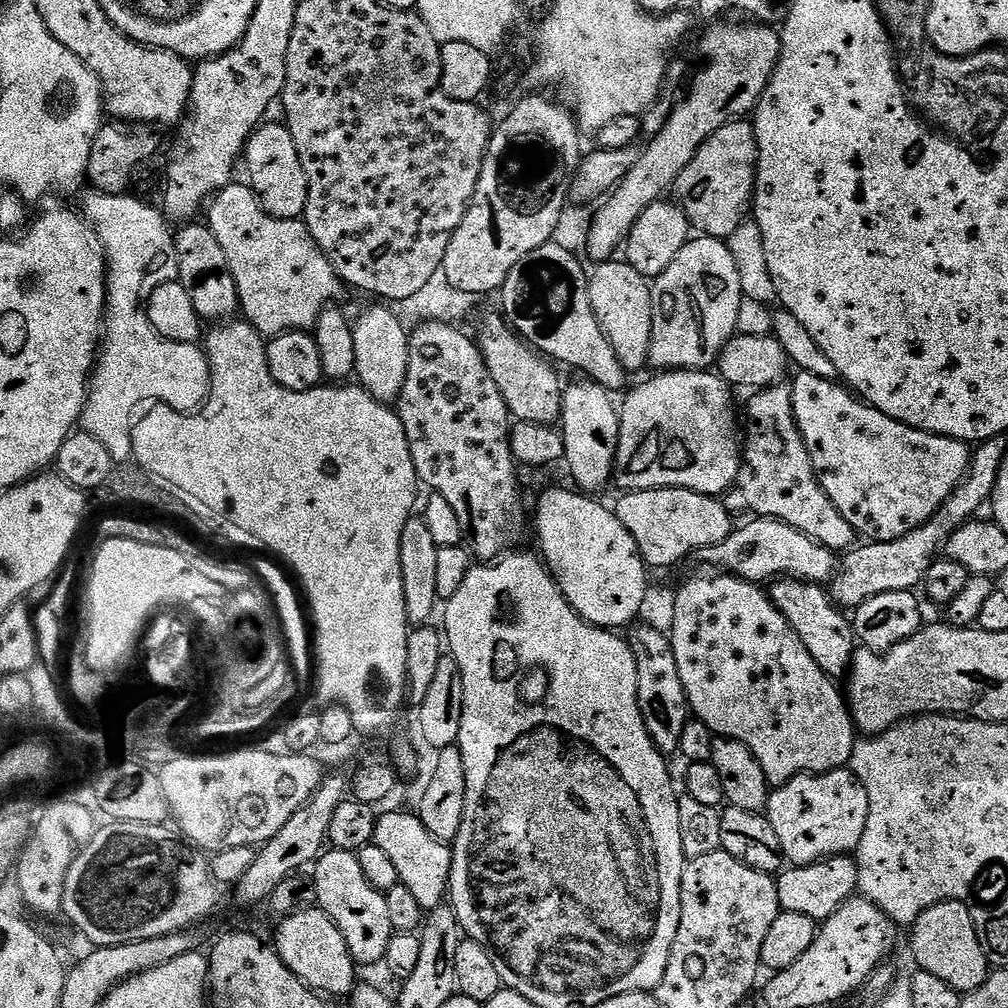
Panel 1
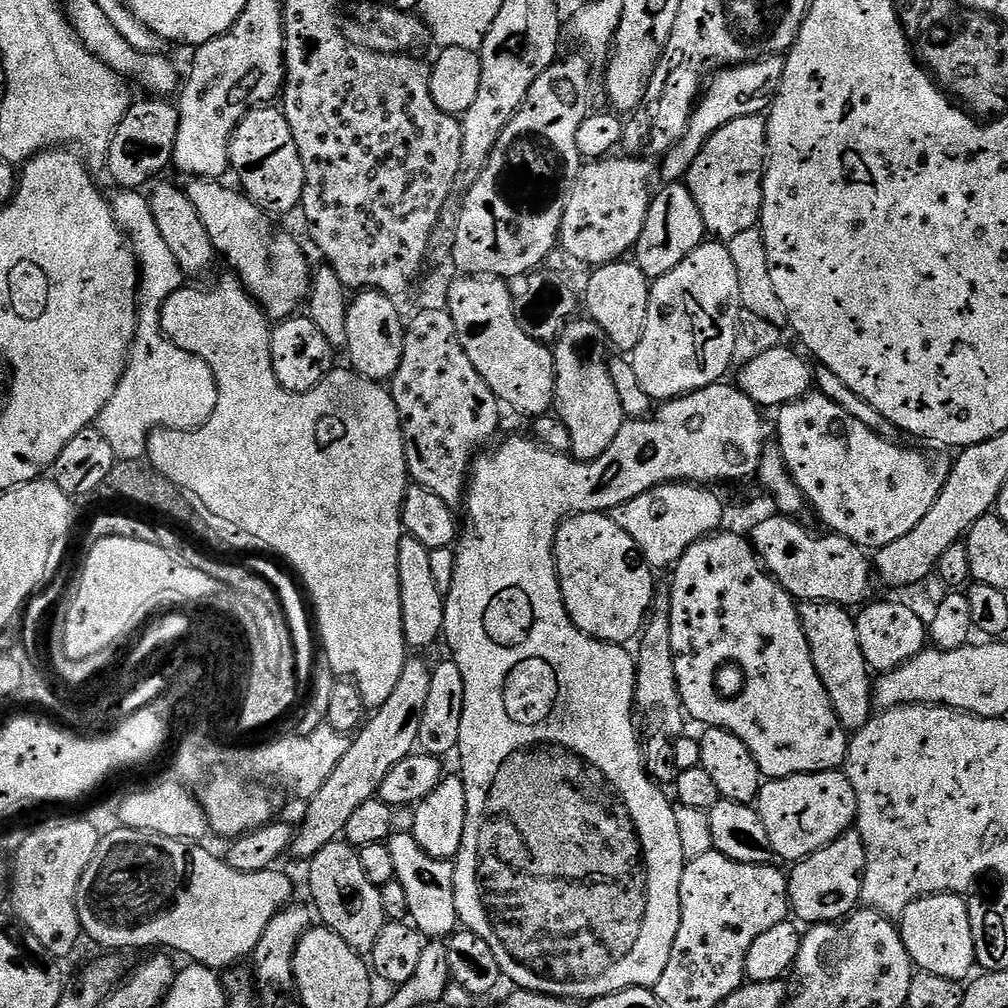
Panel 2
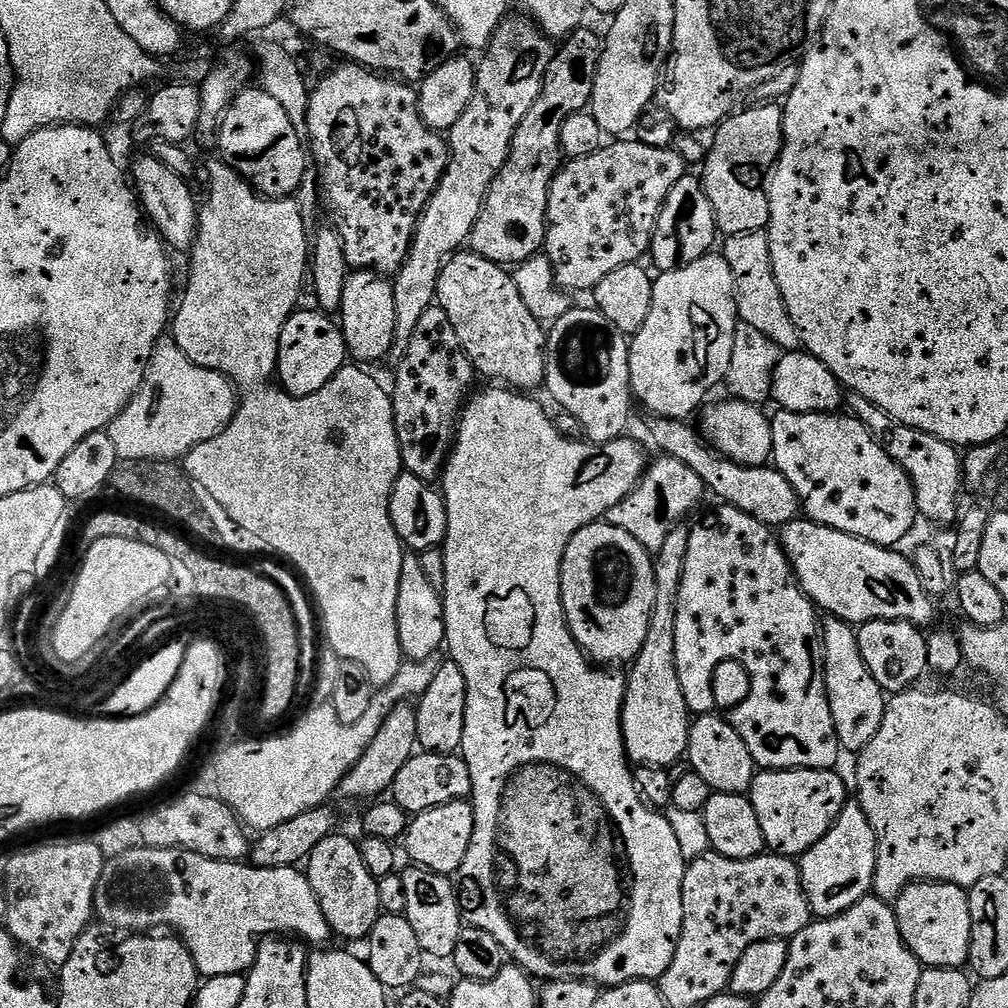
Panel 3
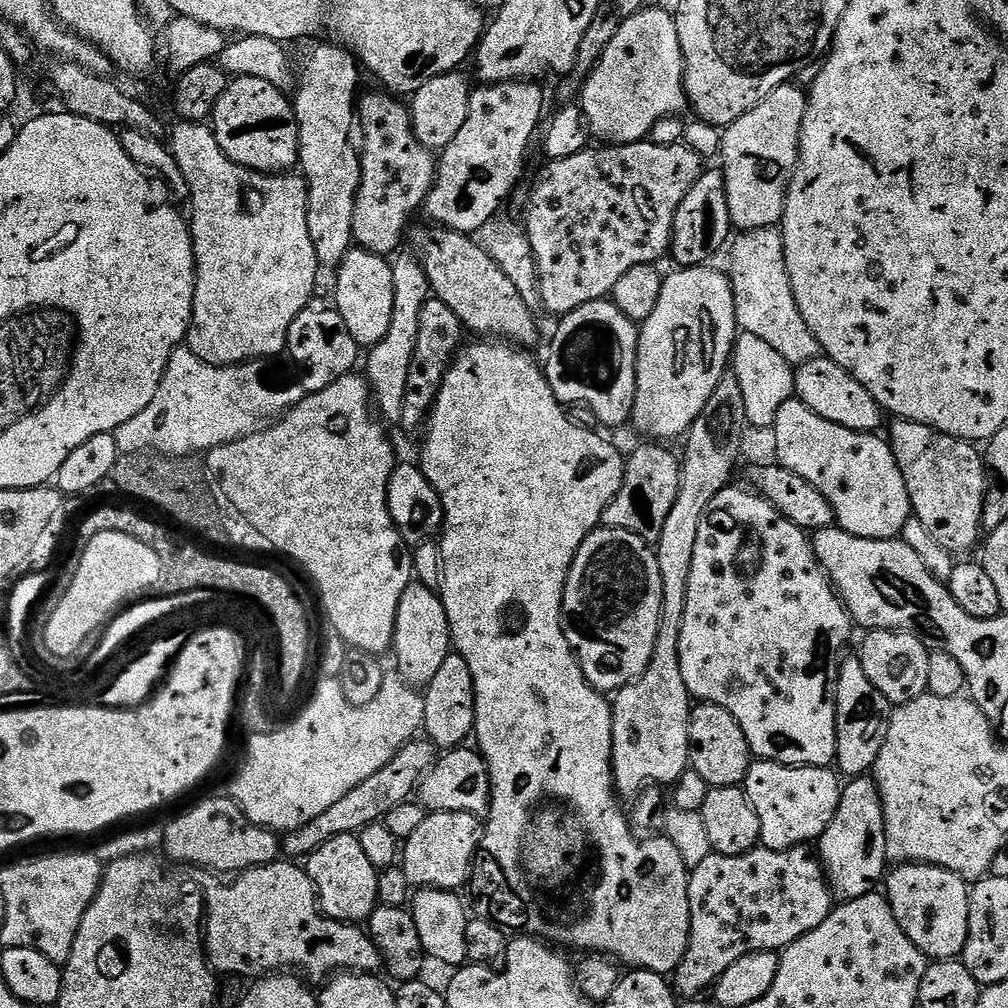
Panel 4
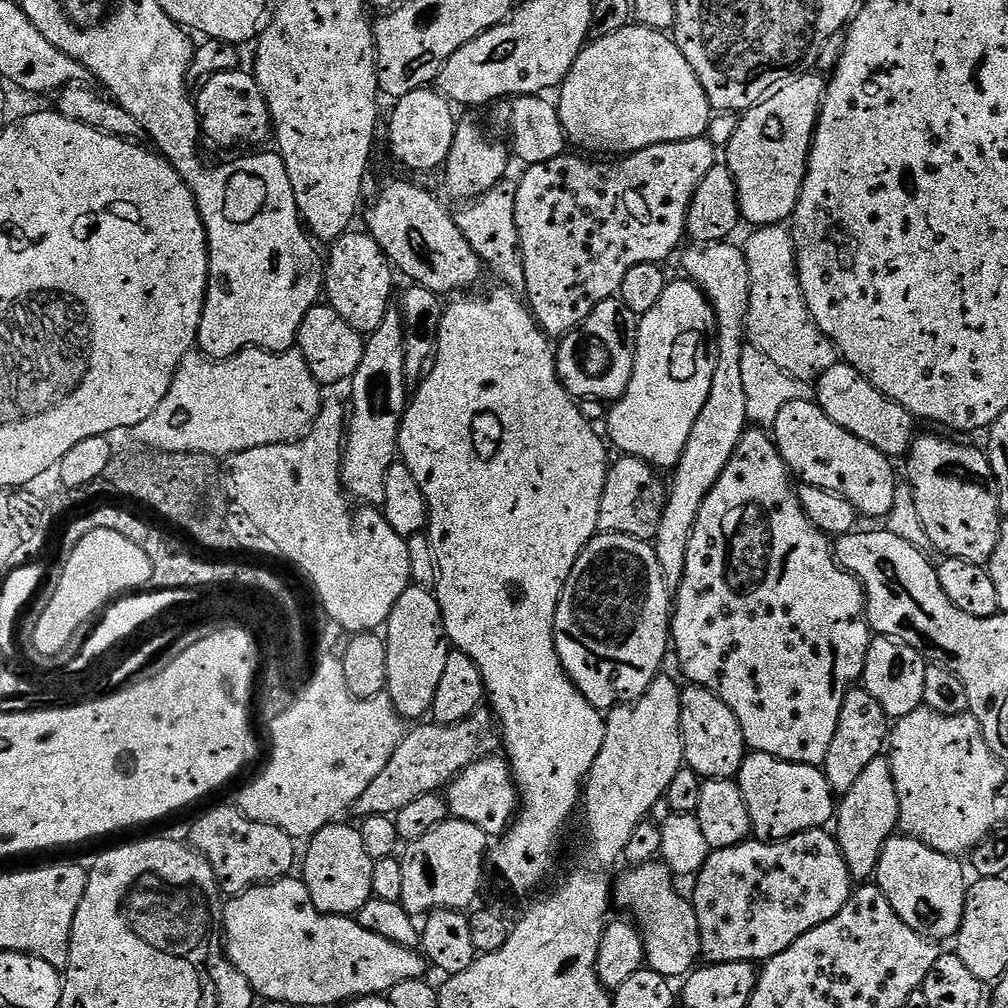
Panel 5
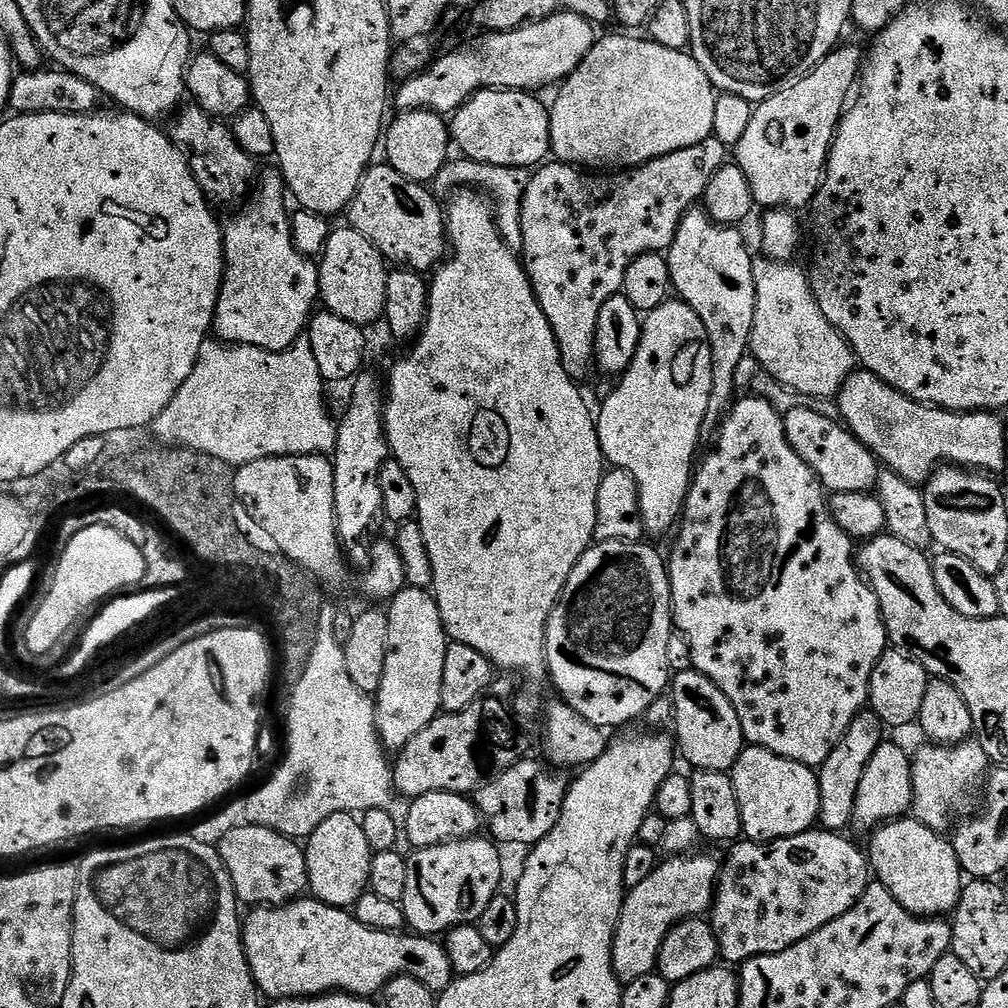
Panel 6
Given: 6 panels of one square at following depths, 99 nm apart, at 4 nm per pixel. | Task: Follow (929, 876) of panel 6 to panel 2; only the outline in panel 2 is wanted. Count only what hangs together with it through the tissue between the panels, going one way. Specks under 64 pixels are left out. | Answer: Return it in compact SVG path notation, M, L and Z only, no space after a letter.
M943 892L924 896L906 906L904 915L899 917L898 927L912 963L919 971L957 982L967 981L973 975L972 968L977 967L974 930L970 930L968 900L963 895Z

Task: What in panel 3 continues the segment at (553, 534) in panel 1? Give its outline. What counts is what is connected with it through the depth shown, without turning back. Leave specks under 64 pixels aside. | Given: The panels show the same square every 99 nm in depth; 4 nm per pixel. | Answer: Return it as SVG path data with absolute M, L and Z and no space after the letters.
M607 522L588 524L578 530L578 534L570 538L570 546L566 546L566 554L562 558L560 585L564 617L577 646L601 665L631 665L646 642L646 634L650 634L650 618L654 614L656 587L653 553L646 551L634 538L630 538L626 530L618 530L618 526Z

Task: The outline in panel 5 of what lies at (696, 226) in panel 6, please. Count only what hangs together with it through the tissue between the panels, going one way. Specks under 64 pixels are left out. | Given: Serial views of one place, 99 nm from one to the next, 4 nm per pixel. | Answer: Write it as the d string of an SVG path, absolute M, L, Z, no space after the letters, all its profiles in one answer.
M732 242L692 246L692 249L684 256L683 275L691 280L693 284L698 285L704 291L705 298L712 303L712 309L716 315L716 365L714 366L714 378L710 382L710 398L706 398L706 406L702 406L702 414L698 414L698 422L694 422L694 430L690 430L690 438L686 438L686 446L682 450L680 461L676 463L675 469L671 473L671 476L673 475L672 484L670 480L670 487L667 489L664 509L662 510L662 522L658 522L658 534L654 541L658 566L662 566L664 581L668 583L669 589L672 590L680 587L682 574L686 570L686 550L690 550L690 534L694 534L694 522L698 522L698 510L702 510L702 502L706 502L706 494L710 494L710 490L714 490L714 482L718 482L718 478L722 478L722 470L726 470L726 466L731 462L734 450L750 424L748 415L746 414L746 389L742 387L742 350L746 346L746 321L748 318L748 299L750 298L750 270L748 269L744 253L737 245L735 248Z

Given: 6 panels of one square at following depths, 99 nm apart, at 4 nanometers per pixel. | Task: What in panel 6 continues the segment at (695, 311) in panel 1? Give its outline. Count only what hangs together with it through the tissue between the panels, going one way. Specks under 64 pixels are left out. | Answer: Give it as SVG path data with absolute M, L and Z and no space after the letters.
M669 298L658 310L647 313L642 320L638 350L619 380L620 385L617 383L610 396L599 405L600 412L598 408L596 429L600 448L612 468L626 470L638 485L645 533L649 537L664 536L668 531L671 533L681 519L698 460L696 447L700 444L700 432L705 431L704 419L710 406L712 355L702 318L679 298Z

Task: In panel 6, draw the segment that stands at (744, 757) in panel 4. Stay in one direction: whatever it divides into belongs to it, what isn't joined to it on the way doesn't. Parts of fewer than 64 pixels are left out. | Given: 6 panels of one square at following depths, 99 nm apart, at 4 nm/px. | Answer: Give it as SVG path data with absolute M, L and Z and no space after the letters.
M695 670L680 672L671 677L670 696L672 692L672 716L676 719L676 736L674 744L684 755L684 760L696 770L714 770L731 773L744 752L746 741L742 722L738 722L738 714L734 714L734 706L730 706L730 698L706 678L706 674Z

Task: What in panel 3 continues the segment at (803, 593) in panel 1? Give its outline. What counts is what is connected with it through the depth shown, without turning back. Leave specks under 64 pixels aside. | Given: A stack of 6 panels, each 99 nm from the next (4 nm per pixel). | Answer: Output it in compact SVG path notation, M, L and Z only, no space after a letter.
M828 618L822 624L822 655L824 658L824 685L828 691L830 710L834 718L834 730L845 753L858 754L878 734L882 726L884 711L888 705L886 693L878 682L874 682L874 674L870 674L870 666L862 658L862 650L858 650L857 629L844 620Z

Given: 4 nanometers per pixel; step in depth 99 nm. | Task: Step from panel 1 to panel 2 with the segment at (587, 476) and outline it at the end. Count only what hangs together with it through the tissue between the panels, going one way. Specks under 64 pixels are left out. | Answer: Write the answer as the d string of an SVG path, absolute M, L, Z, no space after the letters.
M587 318L569 320L568 325L561 330L554 341L556 357L556 403L554 408L558 417L570 430L570 442L572 443L570 452L578 460L597 460L610 446L610 442L618 438L618 430L622 430L626 419L622 410L622 402L618 402L618 390L614 390L614 378L606 363L609 359L608 352L610 353L610 345L604 336L604 331L594 321Z

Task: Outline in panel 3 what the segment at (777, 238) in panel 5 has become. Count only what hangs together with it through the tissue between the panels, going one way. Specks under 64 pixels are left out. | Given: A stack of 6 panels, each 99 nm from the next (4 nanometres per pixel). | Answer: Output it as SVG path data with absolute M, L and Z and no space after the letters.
M767 231L734 234L727 237L723 244L722 255L734 274L737 317L743 323L754 326L762 334L766 334L766 338L770 338L770 342L774 342L782 350L799 349L801 343L798 326L794 326L794 318L790 318L790 310L786 310L782 290L778 290L778 278L774 278Z

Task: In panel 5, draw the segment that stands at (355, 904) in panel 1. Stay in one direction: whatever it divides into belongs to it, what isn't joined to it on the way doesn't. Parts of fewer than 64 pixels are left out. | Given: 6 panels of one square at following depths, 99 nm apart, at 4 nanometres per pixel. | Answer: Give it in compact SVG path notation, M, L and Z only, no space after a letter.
M345 822L327 824L318 834L307 841L308 853L303 853L302 879L314 906L323 916L351 916L373 899L374 862L366 854L366 845L362 843L359 827L352 828Z

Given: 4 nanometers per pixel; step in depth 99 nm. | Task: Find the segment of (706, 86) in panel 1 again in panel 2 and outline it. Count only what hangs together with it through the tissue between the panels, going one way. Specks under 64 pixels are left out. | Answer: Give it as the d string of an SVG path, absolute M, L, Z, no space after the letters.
M783 55L765 56L763 60L722 68L715 73L692 111L686 134L662 157L662 176L665 176L663 179L668 182L683 181L690 166L694 166L694 158L698 158L704 143L718 130L722 130L726 122L734 122L734 118L767 113L772 107L772 97L776 95L784 77L784 62Z

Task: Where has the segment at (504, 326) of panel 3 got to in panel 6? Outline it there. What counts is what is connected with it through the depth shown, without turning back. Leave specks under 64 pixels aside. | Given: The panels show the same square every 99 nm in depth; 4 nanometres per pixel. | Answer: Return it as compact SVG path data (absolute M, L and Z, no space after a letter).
M386 162L373 163L365 172L364 177L360 179L355 198L348 203L347 216L347 223L354 230L358 230L358 234L365 236L380 251L385 261L393 265L404 265L411 271L428 274L445 259L446 212L441 201L425 185L402 178L402 174L398 174L398 170L394 170Z

